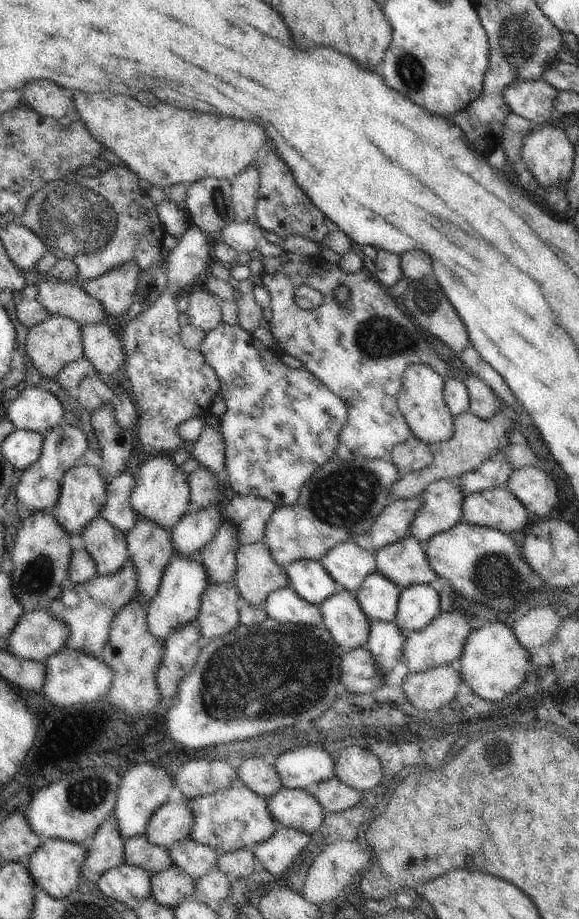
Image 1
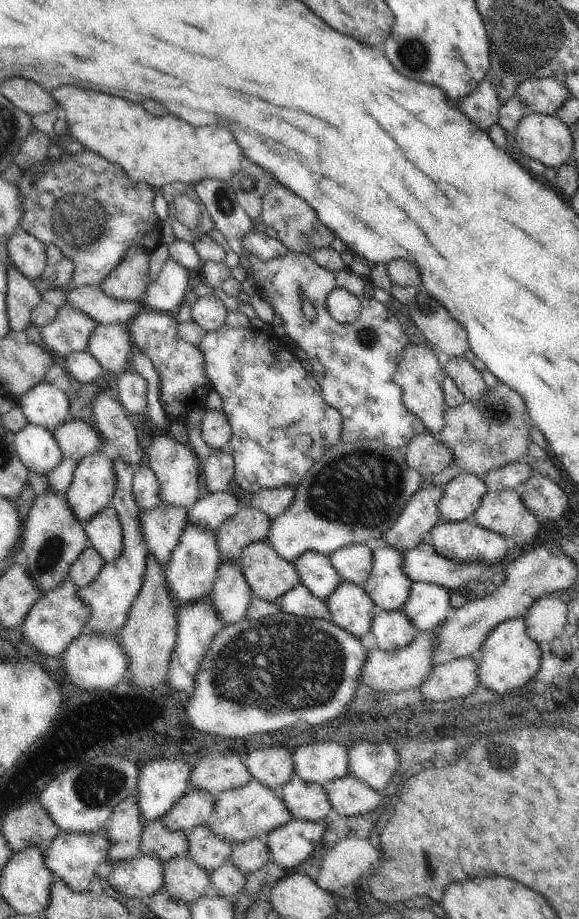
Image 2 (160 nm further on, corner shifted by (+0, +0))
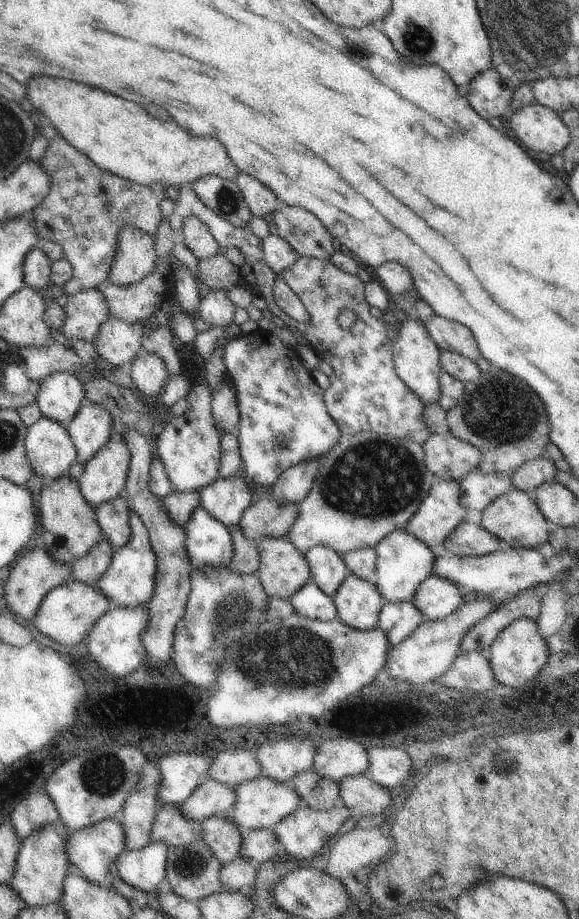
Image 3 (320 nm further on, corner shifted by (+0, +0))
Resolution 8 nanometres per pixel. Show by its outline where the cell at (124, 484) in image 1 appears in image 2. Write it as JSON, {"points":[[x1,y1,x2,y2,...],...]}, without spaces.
{"points":[[146,461,135,471,133,493,141,512,156,508,161,503,161,484]]}

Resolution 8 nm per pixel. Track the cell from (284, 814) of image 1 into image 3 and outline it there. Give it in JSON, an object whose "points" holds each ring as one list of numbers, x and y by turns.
{"points":[[313,768,295,776,290,784,310,808,325,811,338,804,339,783,319,775]]}

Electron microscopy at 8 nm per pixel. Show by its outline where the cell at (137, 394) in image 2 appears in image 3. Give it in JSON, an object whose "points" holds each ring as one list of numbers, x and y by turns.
{"points":[[146,353,126,370,131,374,135,390,146,398,157,398,170,376,166,370,166,362,158,354]]}

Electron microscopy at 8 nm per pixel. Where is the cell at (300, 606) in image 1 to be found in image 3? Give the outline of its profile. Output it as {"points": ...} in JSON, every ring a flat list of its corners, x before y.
{"points":[[310,580,289,601,296,613,307,616,309,619,331,621,338,618,337,608,333,597,322,592,318,585]]}

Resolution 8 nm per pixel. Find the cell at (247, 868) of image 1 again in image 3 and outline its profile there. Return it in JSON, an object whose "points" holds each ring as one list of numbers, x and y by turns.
{"points":[[256,829,244,837,239,856,247,858,252,866,258,868,267,860,274,858,279,851,280,842,273,829]]}

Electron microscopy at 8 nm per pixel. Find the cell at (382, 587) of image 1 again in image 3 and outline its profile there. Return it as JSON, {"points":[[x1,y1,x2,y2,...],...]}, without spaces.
{"points":[[405,528,392,531,376,546,377,563,372,580,388,603,412,601,418,586,433,574,433,563,437,556,422,540,410,534]]}

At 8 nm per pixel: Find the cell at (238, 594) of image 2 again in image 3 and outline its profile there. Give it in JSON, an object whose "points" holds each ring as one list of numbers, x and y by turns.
{"points":[[240,525,232,526,230,531,233,538,233,555,229,567,240,574,258,571,261,556,257,544,245,537]]}

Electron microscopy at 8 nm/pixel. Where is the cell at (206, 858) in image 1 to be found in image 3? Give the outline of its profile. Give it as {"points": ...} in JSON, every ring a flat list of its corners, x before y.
{"points":[[227,815,224,818,213,816,206,819,203,822,203,839,222,865,239,856,244,840,238,825,234,825]]}

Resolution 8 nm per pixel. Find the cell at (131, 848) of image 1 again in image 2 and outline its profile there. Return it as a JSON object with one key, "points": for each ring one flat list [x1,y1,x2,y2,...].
{"points":[[162,819,146,824,139,842,139,852,156,855,163,864,172,857,186,854,189,850,188,831,171,831]]}

